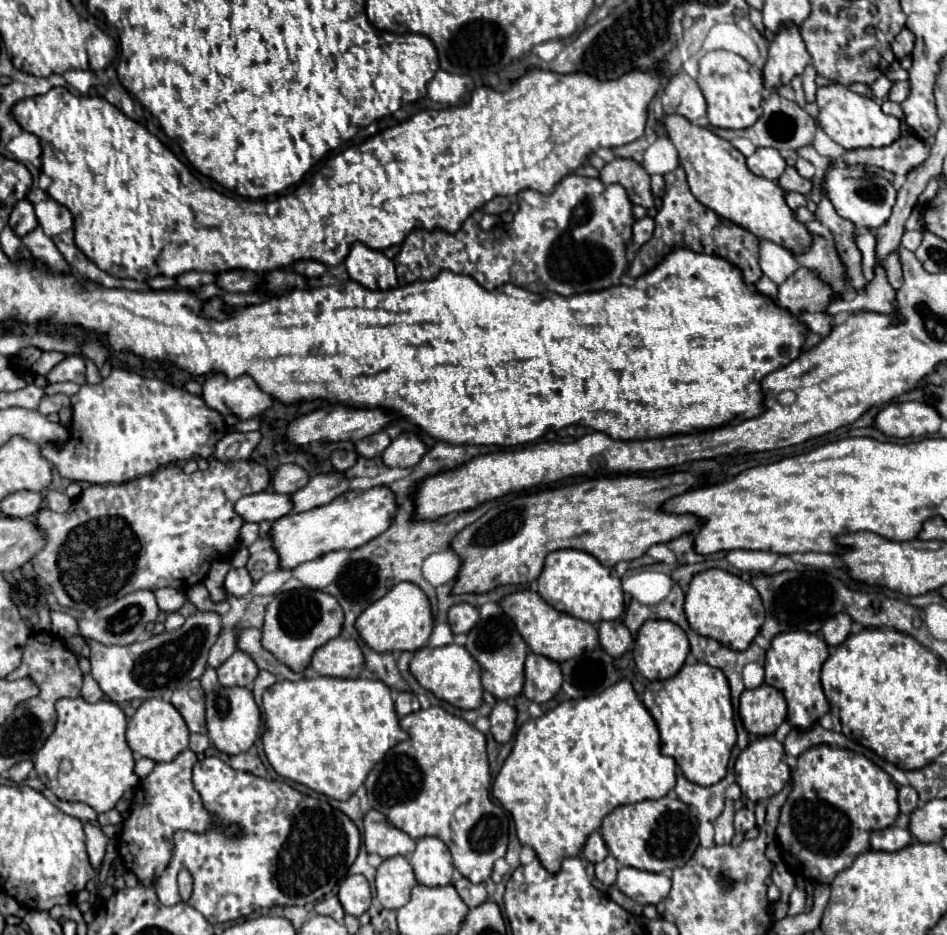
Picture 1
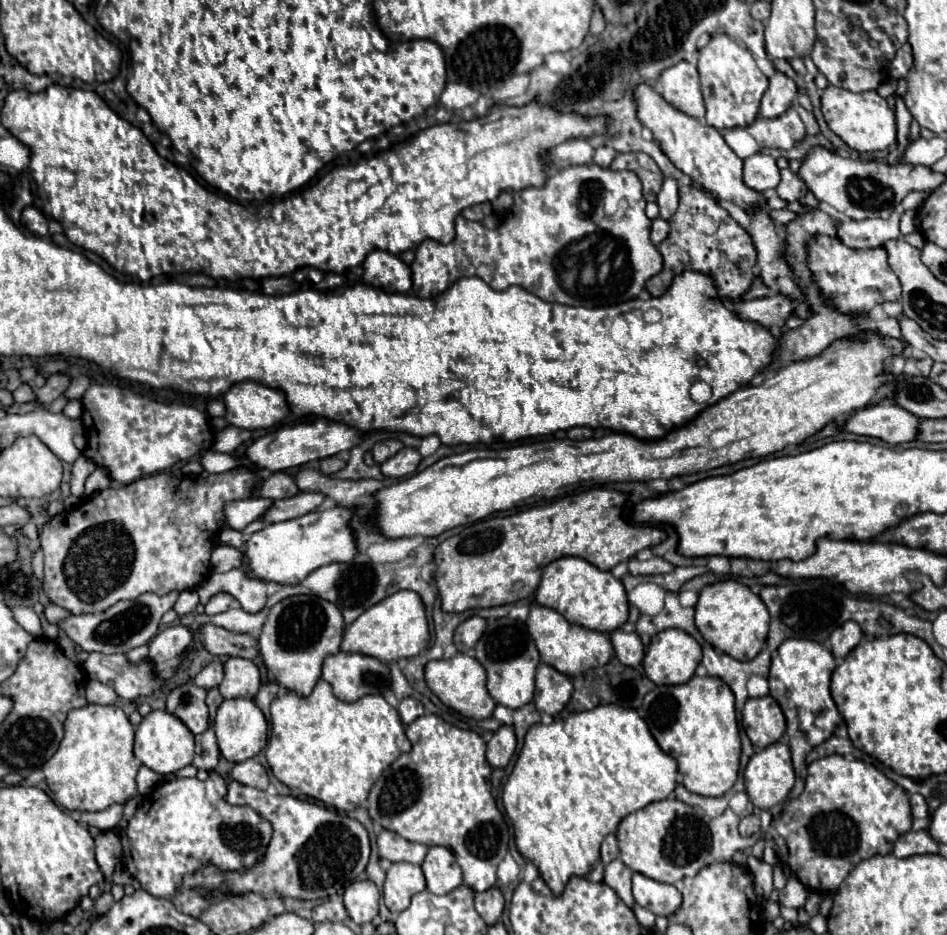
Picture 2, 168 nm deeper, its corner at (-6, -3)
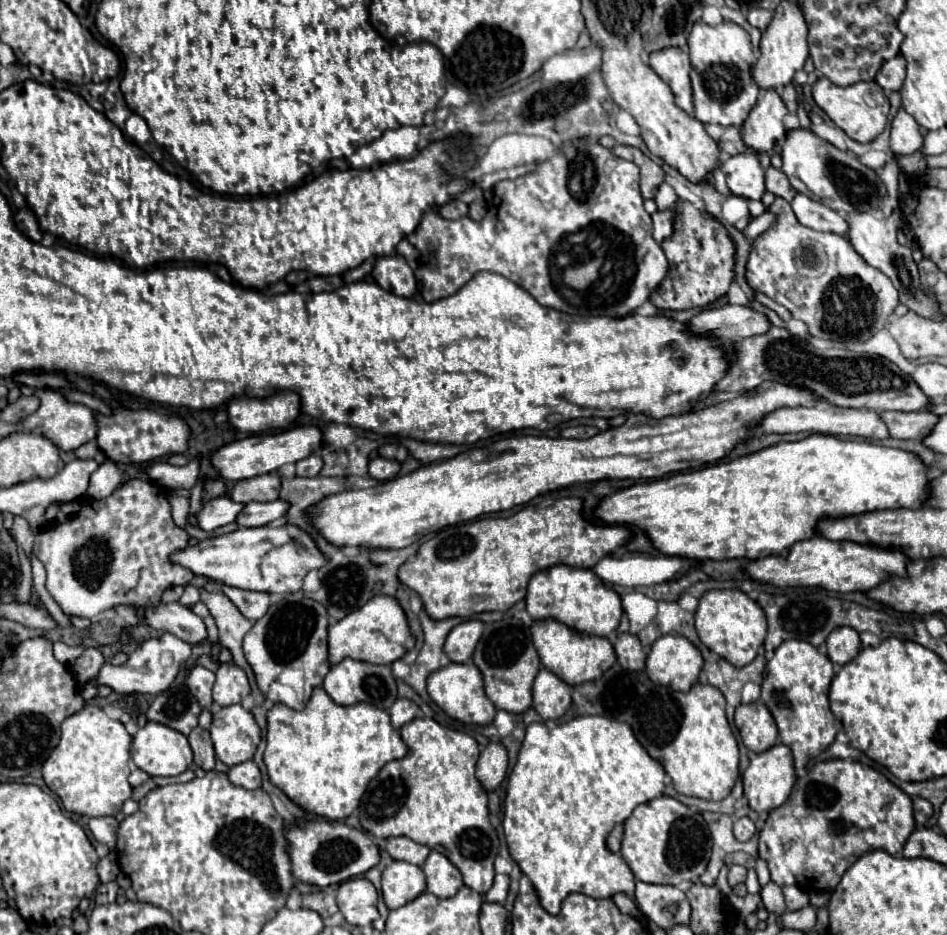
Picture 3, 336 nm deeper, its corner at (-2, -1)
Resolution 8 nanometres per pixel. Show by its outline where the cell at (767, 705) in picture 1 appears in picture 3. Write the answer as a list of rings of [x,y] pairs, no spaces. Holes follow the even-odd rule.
[[[761,700],[741,704],[735,710],[735,726],[739,728],[743,744],[753,752],[765,752],[777,742],[775,720]]]

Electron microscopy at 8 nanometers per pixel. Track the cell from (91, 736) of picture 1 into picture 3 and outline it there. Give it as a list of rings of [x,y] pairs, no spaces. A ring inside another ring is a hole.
[[[85,706],[79,712],[65,718],[65,722],[61,724],[61,742],[43,764],[43,780],[47,788],[61,798],[63,808],[69,812],[85,816],[115,816],[117,812],[121,812],[123,802],[131,798],[131,784],[127,782],[131,772],[129,746],[131,746],[131,736],[119,720],[111,720],[103,712],[103,708]]]

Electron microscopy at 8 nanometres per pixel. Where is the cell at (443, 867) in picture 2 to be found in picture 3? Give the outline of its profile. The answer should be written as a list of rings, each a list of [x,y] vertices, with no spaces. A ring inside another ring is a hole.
[[[431,850],[423,864],[423,872],[427,876],[427,892],[437,898],[451,898],[463,886],[461,872],[437,850]]]

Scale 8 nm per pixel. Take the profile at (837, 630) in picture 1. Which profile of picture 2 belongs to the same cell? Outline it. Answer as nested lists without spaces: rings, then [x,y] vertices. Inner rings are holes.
[[[845,622],[831,634],[831,652],[835,658],[845,658],[863,638],[863,630],[857,622]]]

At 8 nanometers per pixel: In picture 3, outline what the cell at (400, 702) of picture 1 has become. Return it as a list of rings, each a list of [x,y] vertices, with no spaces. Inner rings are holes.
[[[397,698],[395,704],[391,706],[389,714],[391,714],[391,724],[393,724],[393,728],[399,730],[403,724],[407,724],[407,722],[411,722],[413,718],[419,716],[419,706],[417,706],[415,702],[407,700],[407,698]]]

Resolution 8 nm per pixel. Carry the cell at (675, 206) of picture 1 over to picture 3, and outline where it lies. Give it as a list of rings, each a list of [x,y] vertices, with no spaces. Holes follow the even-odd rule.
[[[677,200],[673,208],[673,234],[661,242],[661,248],[669,260],[669,270],[649,298],[661,310],[689,310],[713,304],[727,294],[735,280],[735,242],[719,220],[709,212],[697,210],[687,200]]]

